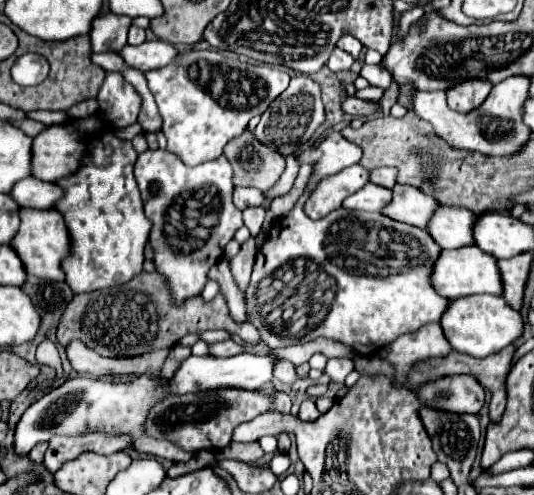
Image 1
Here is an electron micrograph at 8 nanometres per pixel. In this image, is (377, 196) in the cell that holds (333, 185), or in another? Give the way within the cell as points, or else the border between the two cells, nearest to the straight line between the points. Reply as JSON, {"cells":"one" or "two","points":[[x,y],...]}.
{"cells":"two","points":[[342,208],[343,201],[349,195],[356,193],[361,187],[366,186],[370,182]]}

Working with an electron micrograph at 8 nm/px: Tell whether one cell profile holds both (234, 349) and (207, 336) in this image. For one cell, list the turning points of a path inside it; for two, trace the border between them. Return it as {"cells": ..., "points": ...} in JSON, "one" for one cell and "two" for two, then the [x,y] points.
{"cells":"two","points":[[210,344],[226,341],[231,338]]}

